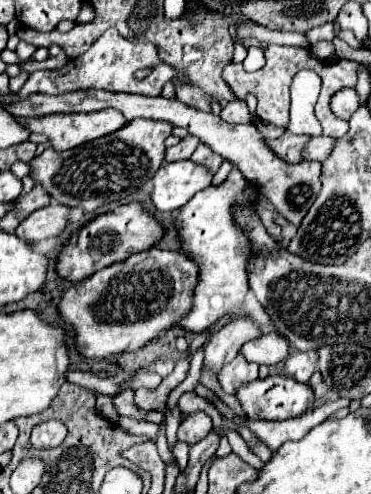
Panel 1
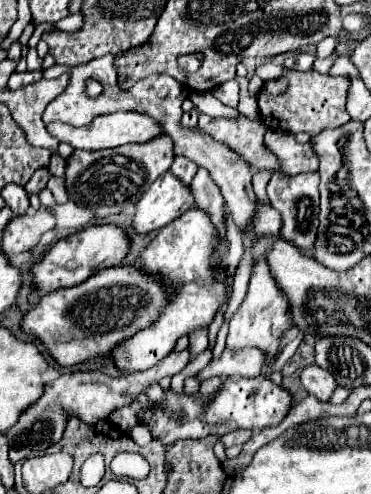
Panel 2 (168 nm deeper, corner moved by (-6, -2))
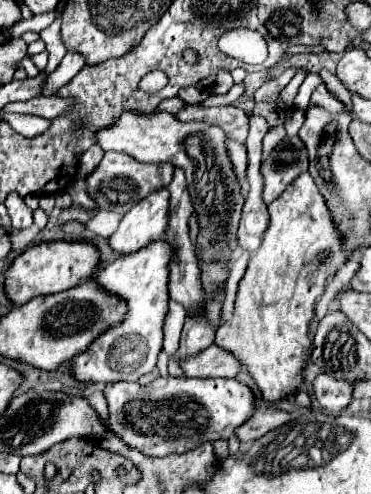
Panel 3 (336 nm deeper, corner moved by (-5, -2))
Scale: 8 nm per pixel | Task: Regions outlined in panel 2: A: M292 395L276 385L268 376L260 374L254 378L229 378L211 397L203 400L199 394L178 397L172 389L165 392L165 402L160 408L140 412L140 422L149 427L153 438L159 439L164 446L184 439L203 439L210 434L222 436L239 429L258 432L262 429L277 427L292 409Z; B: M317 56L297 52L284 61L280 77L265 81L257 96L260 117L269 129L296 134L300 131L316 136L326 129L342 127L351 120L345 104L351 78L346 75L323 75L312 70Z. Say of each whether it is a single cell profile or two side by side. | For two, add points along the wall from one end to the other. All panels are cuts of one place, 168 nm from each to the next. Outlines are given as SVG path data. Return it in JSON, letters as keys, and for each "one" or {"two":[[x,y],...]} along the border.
{"A":"one","B":{"two":[[283,67],[306,71],[311,70]]}}

